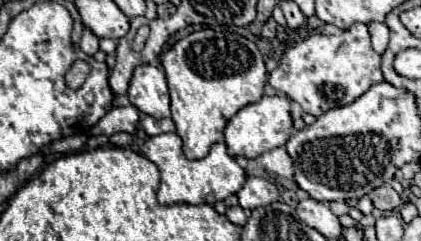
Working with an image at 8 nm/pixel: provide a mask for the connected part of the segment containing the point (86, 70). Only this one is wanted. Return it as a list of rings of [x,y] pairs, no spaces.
[[[82,60],[73,63],[69,71],[65,75],[66,85],[70,89],[78,89],[91,71],[90,66]]]

